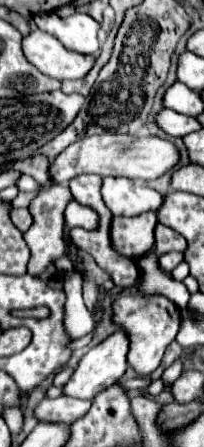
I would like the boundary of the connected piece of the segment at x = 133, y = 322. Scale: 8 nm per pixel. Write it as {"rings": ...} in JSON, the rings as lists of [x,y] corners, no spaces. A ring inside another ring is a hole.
{"rings":[[[122,295],[114,303],[114,323],[118,323],[122,329],[126,329],[130,337],[130,353],[128,353],[128,365],[142,377],[148,377],[162,361],[162,355],[166,347],[174,341],[180,325],[180,309],[168,301],[166,297],[152,295],[152,297],[140,297],[140,295]]]}

